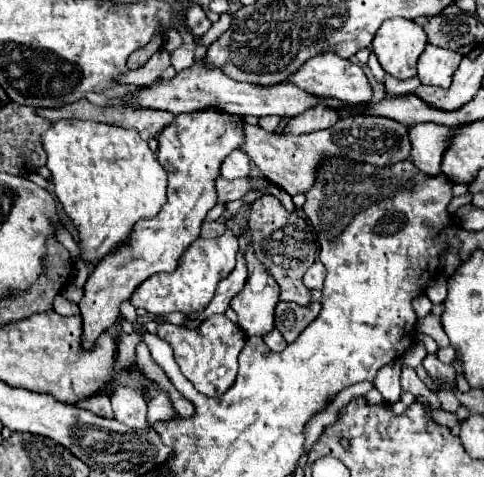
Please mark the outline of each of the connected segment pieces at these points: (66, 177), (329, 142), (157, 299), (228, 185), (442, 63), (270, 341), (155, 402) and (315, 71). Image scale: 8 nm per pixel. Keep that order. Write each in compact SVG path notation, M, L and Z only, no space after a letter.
M58 120L44 134L44 150L48 154L46 166L52 172L54 196L78 230L78 260L82 262L98 262L116 252L116 248L128 242L128 236L138 220L156 216L156 212L160 212L164 206L166 170L160 166L158 158L148 148L148 142L144 142L136 130L86 120Z
M344 116L328 130L318 130L304 136L284 136L278 132L266 132L260 126L244 124L244 150L252 162L260 168L264 178L272 184L284 188L290 196L304 194L316 176L316 168L324 158L330 156L344 156L356 162L368 162L372 166L388 166L410 156L410 140L408 128L396 120L382 118L382 116Z
M226 230L218 238L198 238L192 242L192 246L182 254L178 268L170 274L154 274L148 280L144 280L136 292L130 298L130 304L134 308L144 308L148 314L162 316L168 312L198 312L208 306L212 300L216 286L222 278L226 278L234 264L236 264L236 254L238 254L238 238L234 236L232 230Z
M222 176L216 178L216 194L220 204L228 204L232 200L240 200L246 192L266 186L264 178L238 178L238 180L224 180Z
M426 46L418 60L418 78L426 86L448 88L452 84L452 74L456 72L462 56L458 52L448 52L444 48Z
M274 328L272 332L268 332L268 336L264 336L262 340L264 340L264 344L266 344L272 352L282 352L282 350L288 346L286 340L282 338L282 334L280 334L276 328Z
M156 392L150 400L148 400L148 424L156 424L158 420L168 420L174 418L174 406L170 402L170 398L162 392Z
M324 52L324 54L318 54L314 58L306 60L306 64L296 74L292 74L288 78L288 82L296 84L298 88L306 90L312 96L336 98L348 106L360 106L360 104L368 102L372 96L372 90L370 90L370 84L368 84L364 70L358 64L354 64L352 60L344 60L332 52Z

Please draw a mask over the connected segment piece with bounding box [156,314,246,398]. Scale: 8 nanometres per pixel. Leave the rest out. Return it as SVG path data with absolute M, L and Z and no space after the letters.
M224 314L210 316L204 324L206 324L206 336L202 336L200 330L188 330L184 326L174 326L174 324L158 324L156 334L172 346L174 360L178 362L182 374L188 380L192 380L194 388L204 396L216 398L222 396L236 380L238 354L244 348L246 336L244 330L232 324Z

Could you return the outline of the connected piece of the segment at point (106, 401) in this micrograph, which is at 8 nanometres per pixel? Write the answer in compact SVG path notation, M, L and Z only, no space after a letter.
M98 394L98 396L90 396L88 400L80 400L80 404L76 404L78 408L90 410L102 418L112 418L112 406L110 406L110 398L106 394Z

